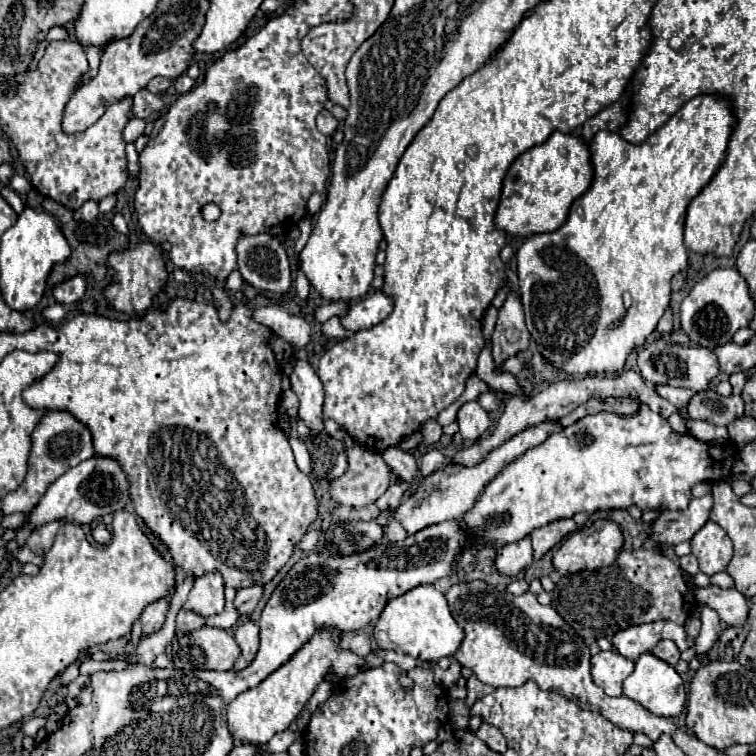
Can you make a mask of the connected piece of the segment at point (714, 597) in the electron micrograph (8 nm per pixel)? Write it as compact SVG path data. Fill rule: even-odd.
M697 588L697 600L711 606L727 626L743 626L747 622L749 606L745 596L735 588Z

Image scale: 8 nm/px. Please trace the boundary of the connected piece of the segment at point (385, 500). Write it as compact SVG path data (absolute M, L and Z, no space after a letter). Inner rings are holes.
M399 482L399 484L391 484L389 488L387 488L387 492L375 502L377 506L379 506L379 510L389 510L389 512L393 512L397 506L399 506L399 502L401 502L401 496L405 494L409 490L409 482Z

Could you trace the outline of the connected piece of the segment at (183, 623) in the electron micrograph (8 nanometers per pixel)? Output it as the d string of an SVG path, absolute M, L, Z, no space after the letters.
M193 610L179 612L179 616L177 616L177 630L179 632L193 632L201 626L205 626L205 618L201 614L195 614Z

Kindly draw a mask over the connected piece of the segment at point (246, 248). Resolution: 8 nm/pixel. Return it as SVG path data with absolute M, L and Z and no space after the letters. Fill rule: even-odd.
M269 234L241 236L237 254L239 272L247 284L277 296L291 290L291 264L277 238Z

